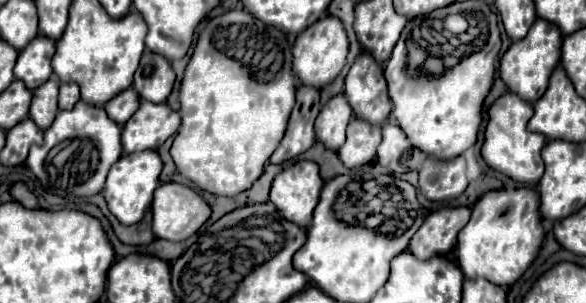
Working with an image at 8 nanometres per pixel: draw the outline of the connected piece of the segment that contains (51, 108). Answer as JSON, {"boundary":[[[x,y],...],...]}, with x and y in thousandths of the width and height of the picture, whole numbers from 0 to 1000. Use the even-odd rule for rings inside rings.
{"boundary":[[[94,257],[80,264],[70,277],[70,290],[56,297],[56,330],[49,356],[49,389],[70,422],[84,422],[87,403],[94,396],[101,356],[97,356],[97,304],[101,304],[101,271]]]}

